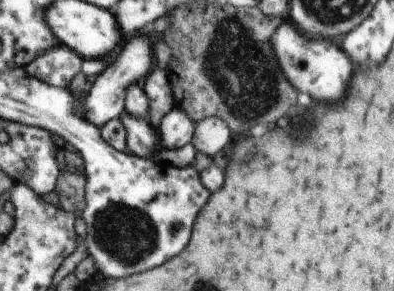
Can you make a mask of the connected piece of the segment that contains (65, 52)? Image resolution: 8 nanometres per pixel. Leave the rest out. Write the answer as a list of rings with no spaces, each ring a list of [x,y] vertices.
[[[58,45],[38,54],[24,69],[48,85],[66,88],[66,85],[70,85],[72,77],[80,73],[80,63],[82,59],[75,51]]]

